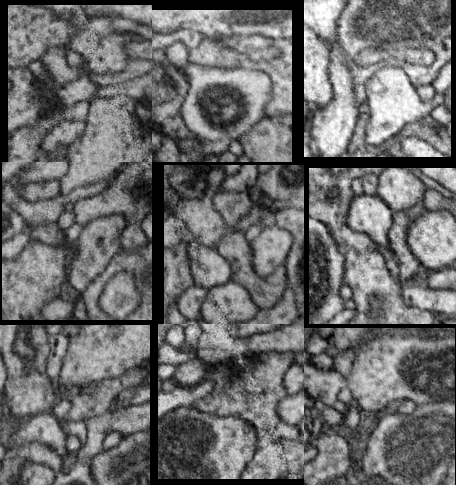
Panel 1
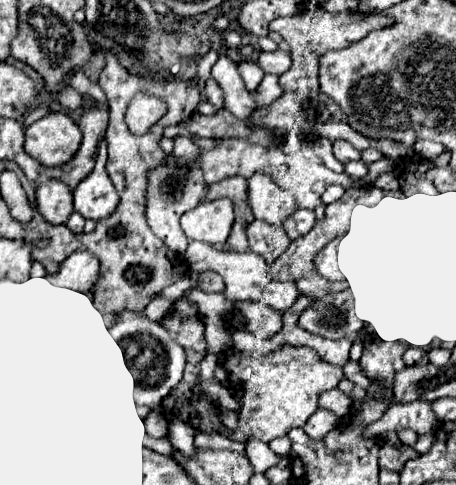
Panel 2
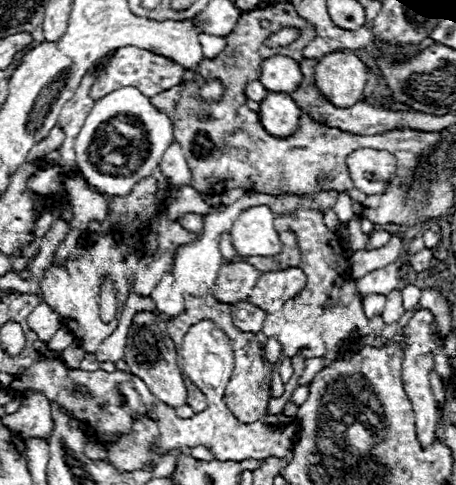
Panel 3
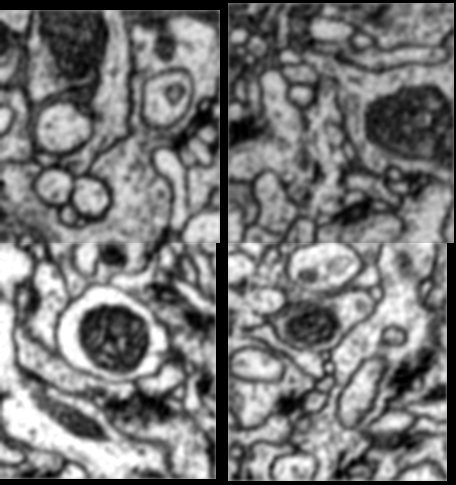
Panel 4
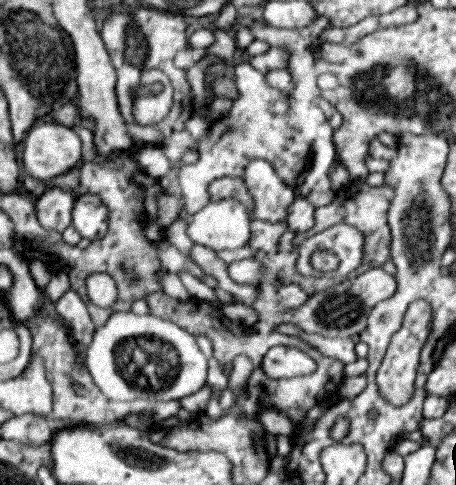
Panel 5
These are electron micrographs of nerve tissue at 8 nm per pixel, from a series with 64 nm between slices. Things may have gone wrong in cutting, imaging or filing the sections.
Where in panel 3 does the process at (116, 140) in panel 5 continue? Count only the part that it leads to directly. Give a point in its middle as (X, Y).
(363, 118)

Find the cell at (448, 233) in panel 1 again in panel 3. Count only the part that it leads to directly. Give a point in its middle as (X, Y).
(341, 75)

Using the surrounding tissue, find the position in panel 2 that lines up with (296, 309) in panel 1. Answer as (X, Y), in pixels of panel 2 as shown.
(217, 158)

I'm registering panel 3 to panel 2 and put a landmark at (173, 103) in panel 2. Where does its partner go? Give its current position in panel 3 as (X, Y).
(371, 194)

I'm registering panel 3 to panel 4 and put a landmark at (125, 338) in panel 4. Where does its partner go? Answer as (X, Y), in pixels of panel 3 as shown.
(118, 157)

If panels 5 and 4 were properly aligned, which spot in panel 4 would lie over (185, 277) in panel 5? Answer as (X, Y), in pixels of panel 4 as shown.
(167, 261)

